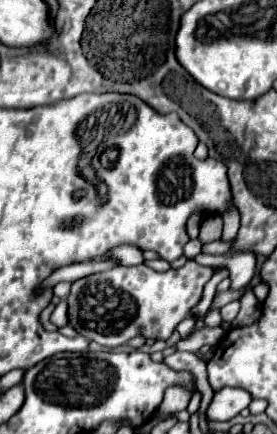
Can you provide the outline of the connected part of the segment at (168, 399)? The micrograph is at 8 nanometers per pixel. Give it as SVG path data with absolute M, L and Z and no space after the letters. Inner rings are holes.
M168 388L158 414L170 414L170 412L186 410L190 396L192 396L192 392L186 392L186 388Z

